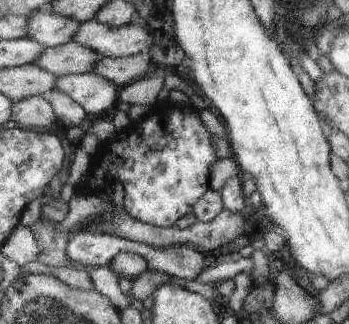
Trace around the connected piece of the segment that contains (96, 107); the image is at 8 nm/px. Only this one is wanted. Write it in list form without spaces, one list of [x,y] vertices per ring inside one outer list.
[[[97,72],[62,76],[57,88],[79,100],[88,112],[104,117],[109,117],[120,101],[117,82]]]

